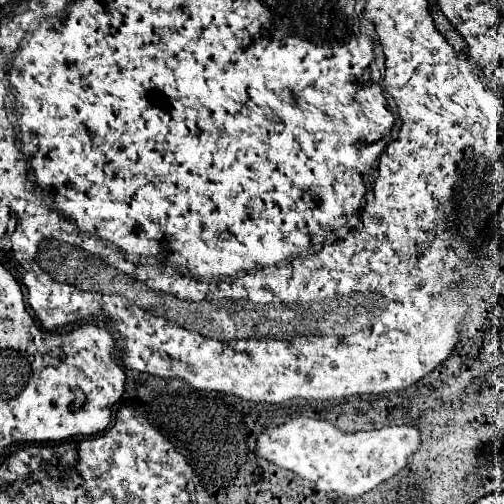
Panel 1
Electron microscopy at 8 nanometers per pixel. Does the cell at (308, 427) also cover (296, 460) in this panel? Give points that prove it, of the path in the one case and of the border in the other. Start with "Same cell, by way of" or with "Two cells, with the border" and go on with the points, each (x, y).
Same cell, by way of (291, 456)

